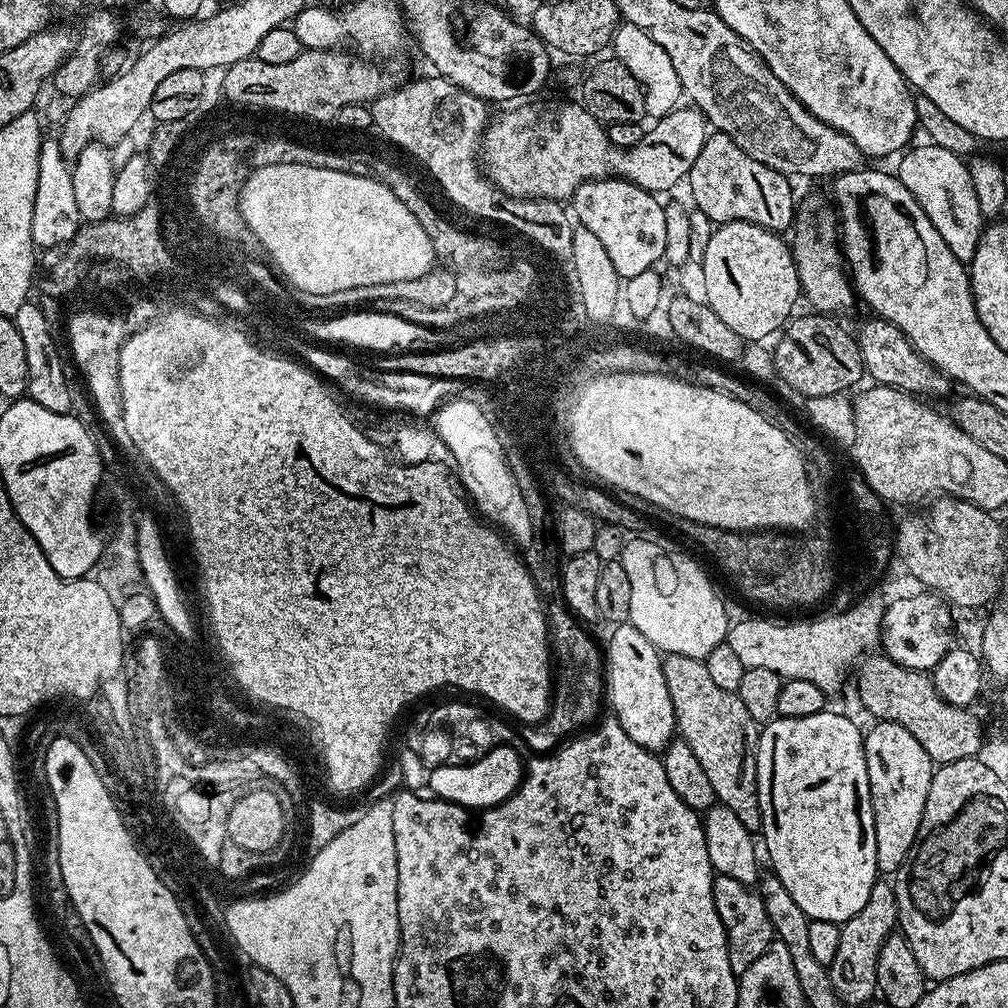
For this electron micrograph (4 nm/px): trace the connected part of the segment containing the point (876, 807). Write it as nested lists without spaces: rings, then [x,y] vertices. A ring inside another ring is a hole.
[[[882,720],[873,725],[869,732],[867,729],[864,736],[864,757],[866,758],[866,774],[870,778],[870,798],[874,814],[876,867],[881,873],[895,874],[906,862],[916,841],[918,826],[922,826],[922,810],[926,810],[926,794],[930,794],[934,765],[930,754],[922,750],[922,742],[918,742],[918,738],[914,738],[914,734],[906,730],[906,726],[898,726],[889,720]]]

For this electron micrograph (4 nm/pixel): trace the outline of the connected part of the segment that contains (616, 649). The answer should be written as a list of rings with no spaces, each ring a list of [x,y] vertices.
[[[632,623],[617,624],[611,629],[606,644],[606,700],[614,711],[614,718],[638,742],[638,746],[648,751],[659,753],[673,739],[677,731],[674,706],[671,705],[670,692],[667,690],[666,678],[663,677],[663,659],[661,653]]]

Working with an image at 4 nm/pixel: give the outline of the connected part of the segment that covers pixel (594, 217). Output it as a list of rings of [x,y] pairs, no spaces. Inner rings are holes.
[[[605,178],[587,180],[570,198],[570,208],[579,227],[592,231],[606,250],[614,270],[624,280],[634,274],[653,271],[664,260],[664,204],[653,193],[634,186],[628,180]],[[572,204],[572,206],[571,206]],[[580,219],[580,220],[578,220]]]

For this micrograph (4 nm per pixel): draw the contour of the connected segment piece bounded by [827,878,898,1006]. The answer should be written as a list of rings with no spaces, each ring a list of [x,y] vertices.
[[[888,878],[877,879],[870,890],[870,898],[854,918],[840,925],[838,950],[834,953],[834,962],[827,965],[830,982],[834,992],[845,1006],[864,1004],[871,996],[877,995],[876,971],[878,970],[878,950],[882,950],[882,942],[893,935],[898,924],[898,902],[893,881]]]

